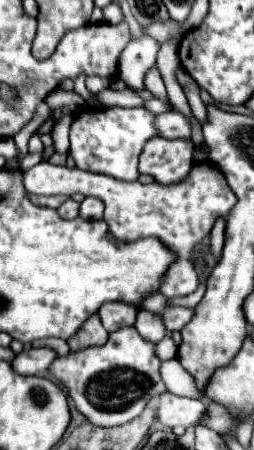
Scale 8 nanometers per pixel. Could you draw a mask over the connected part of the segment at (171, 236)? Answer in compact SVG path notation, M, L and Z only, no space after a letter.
M210 160L194 162L188 176L176 184L122 182L106 174L92 174L92 172L82 172L78 168L40 162L24 172L24 186L30 194L38 196L54 196L54 194L72 196L80 192L84 196L100 198L106 206L104 220L108 224L110 234L116 240L136 242L140 238L158 238L166 248L172 248L176 260L168 266L166 276L162 278L160 284L160 292L166 298L186 296L196 290L198 276L192 266L192 250L210 234L214 222L220 216L228 216L234 204L238 202L222 170Z

